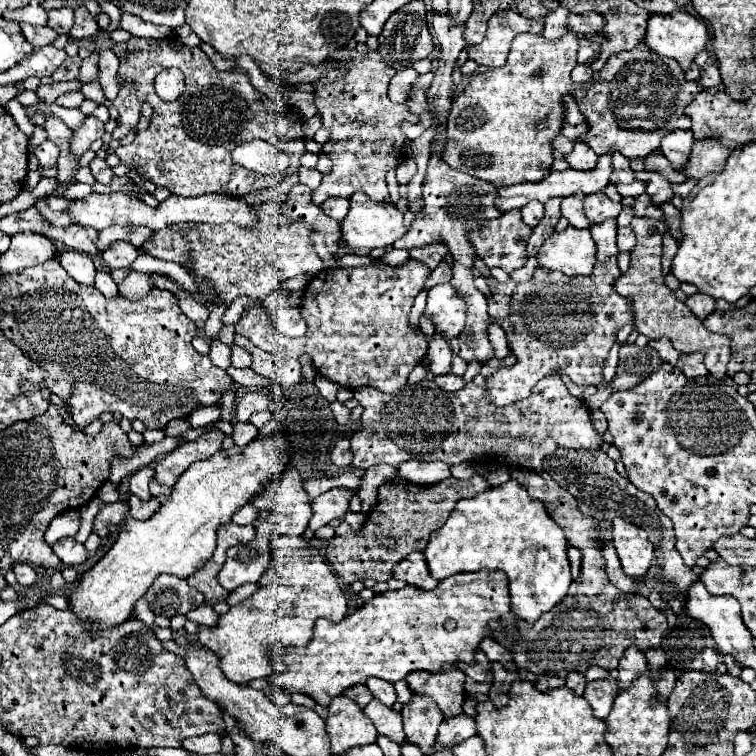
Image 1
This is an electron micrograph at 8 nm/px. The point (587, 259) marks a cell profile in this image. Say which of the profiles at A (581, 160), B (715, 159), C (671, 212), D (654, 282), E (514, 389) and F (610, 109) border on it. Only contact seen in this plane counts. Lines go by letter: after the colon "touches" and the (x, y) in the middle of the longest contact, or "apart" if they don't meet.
A: apart
B: apart
C: apart
D: apart
E: touches (577, 275)
F: apart

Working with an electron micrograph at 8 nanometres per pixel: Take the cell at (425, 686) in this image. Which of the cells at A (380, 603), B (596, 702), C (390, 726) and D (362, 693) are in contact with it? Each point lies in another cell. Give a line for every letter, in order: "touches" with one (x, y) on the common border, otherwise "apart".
A: touches (429, 671)
B: apart
C: apart
D: apart

